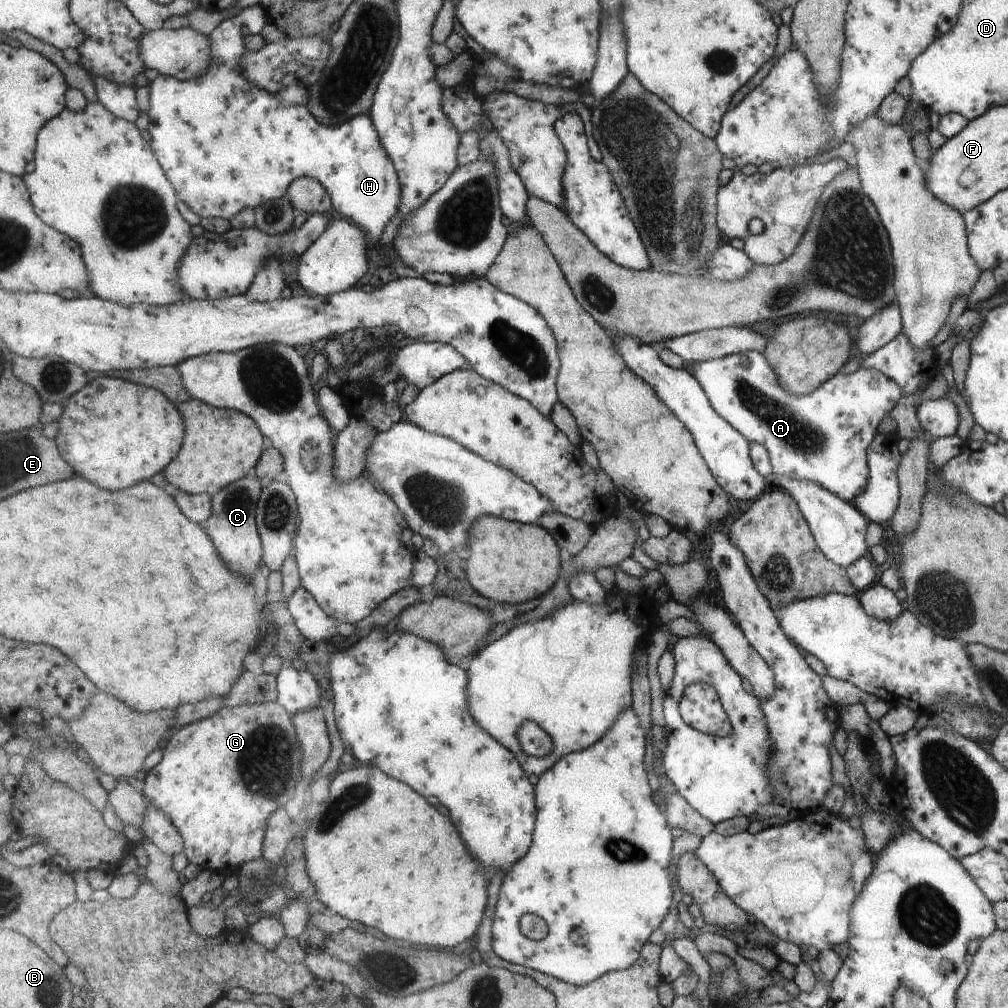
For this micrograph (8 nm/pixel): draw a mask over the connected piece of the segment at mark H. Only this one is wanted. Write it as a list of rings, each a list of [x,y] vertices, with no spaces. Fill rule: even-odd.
[[[227,18],[211,35],[208,35],[215,42],[215,55],[217,56],[215,65],[211,70],[212,74],[208,73],[208,76],[204,75],[204,78],[199,78],[195,81],[181,81],[173,76],[160,74],[150,85],[152,89],[151,97],[153,107],[150,112],[152,121],[148,129],[153,137],[151,143],[155,148],[155,153],[159,158],[160,164],[164,167],[164,170],[167,171],[168,178],[172,178],[175,189],[180,192],[180,196],[182,196],[181,200],[184,200],[186,205],[193,212],[202,216],[202,218],[208,219],[220,216],[227,222],[232,216],[236,216],[238,212],[242,212],[244,208],[252,208],[256,211],[261,204],[288,195],[292,182],[303,176],[311,176],[321,180],[322,184],[325,184],[331,192],[336,214],[341,213],[344,217],[352,218],[354,222],[364,227],[364,230],[368,232],[372,238],[380,241],[387,226],[400,210],[400,205],[403,202],[403,186],[401,185],[401,178],[395,162],[384,148],[383,138],[380,136],[378,128],[374,126],[374,122],[372,122],[373,118],[371,115],[357,116],[346,122],[346,124],[342,124],[342,126],[330,128],[330,126],[320,124],[320,122],[316,120],[316,116],[308,110],[309,107],[304,105],[296,105],[294,108],[289,107],[276,95],[272,96],[270,92],[252,86],[252,84],[242,76],[243,58],[249,51],[247,43],[245,42],[242,26],[244,26],[244,24],[242,24],[240,18]]]

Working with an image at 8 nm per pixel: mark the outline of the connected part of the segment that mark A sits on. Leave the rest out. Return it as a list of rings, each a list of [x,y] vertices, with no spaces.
[[[756,351],[695,363],[690,365],[690,369],[704,385],[705,393],[715,410],[749,442],[760,443],[766,448],[774,479],[806,479],[823,486],[849,503],[853,503],[865,491],[869,473],[867,448],[877,435],[878,424],[897,405],[901,397],[899,386],[885,374],[876,369],[862,367],[851,373],[836,374],[811,393],[795,395],[781,385],[781,380],[767,358]]]

